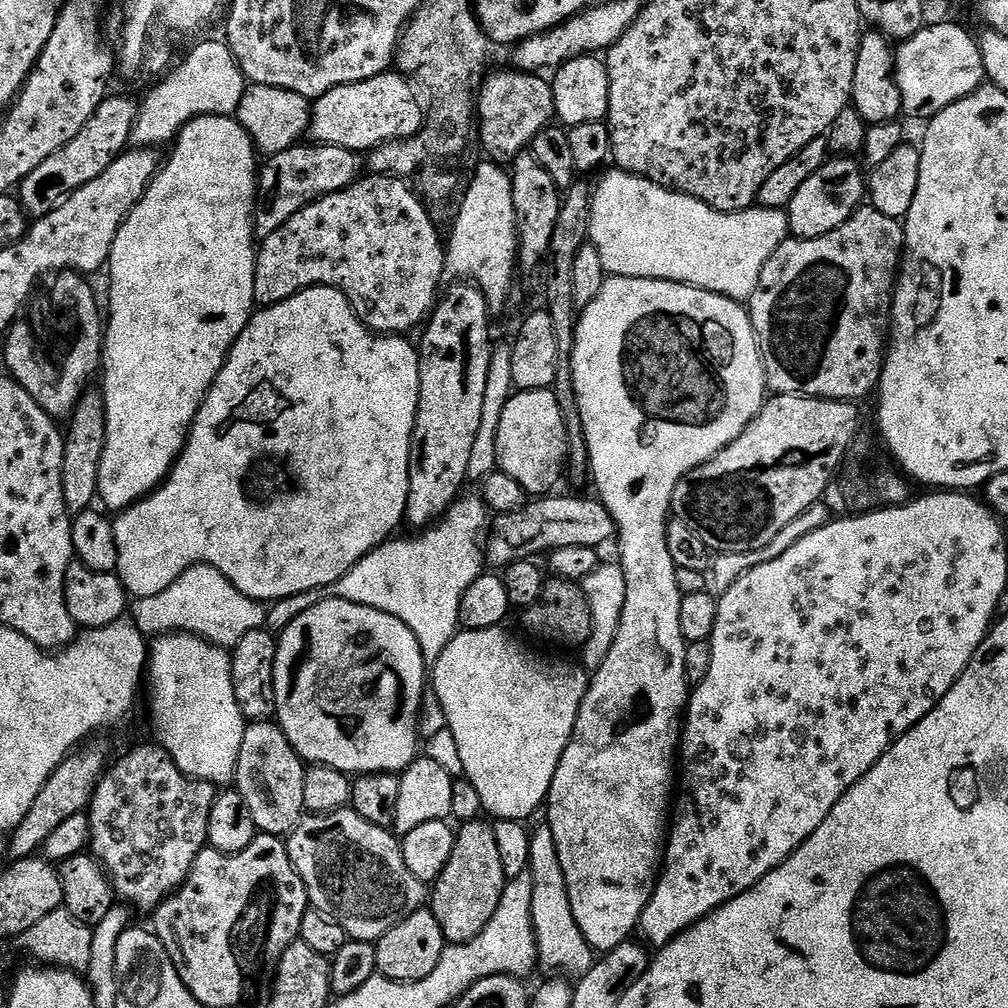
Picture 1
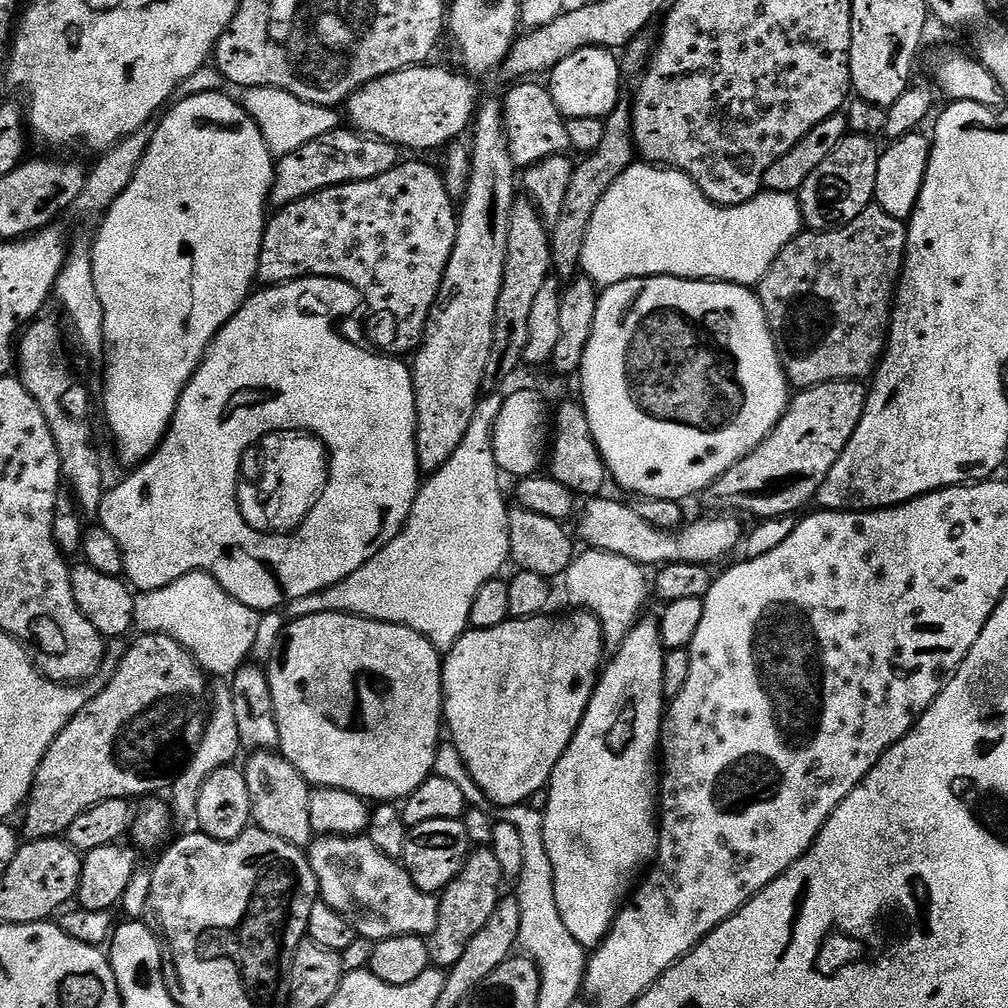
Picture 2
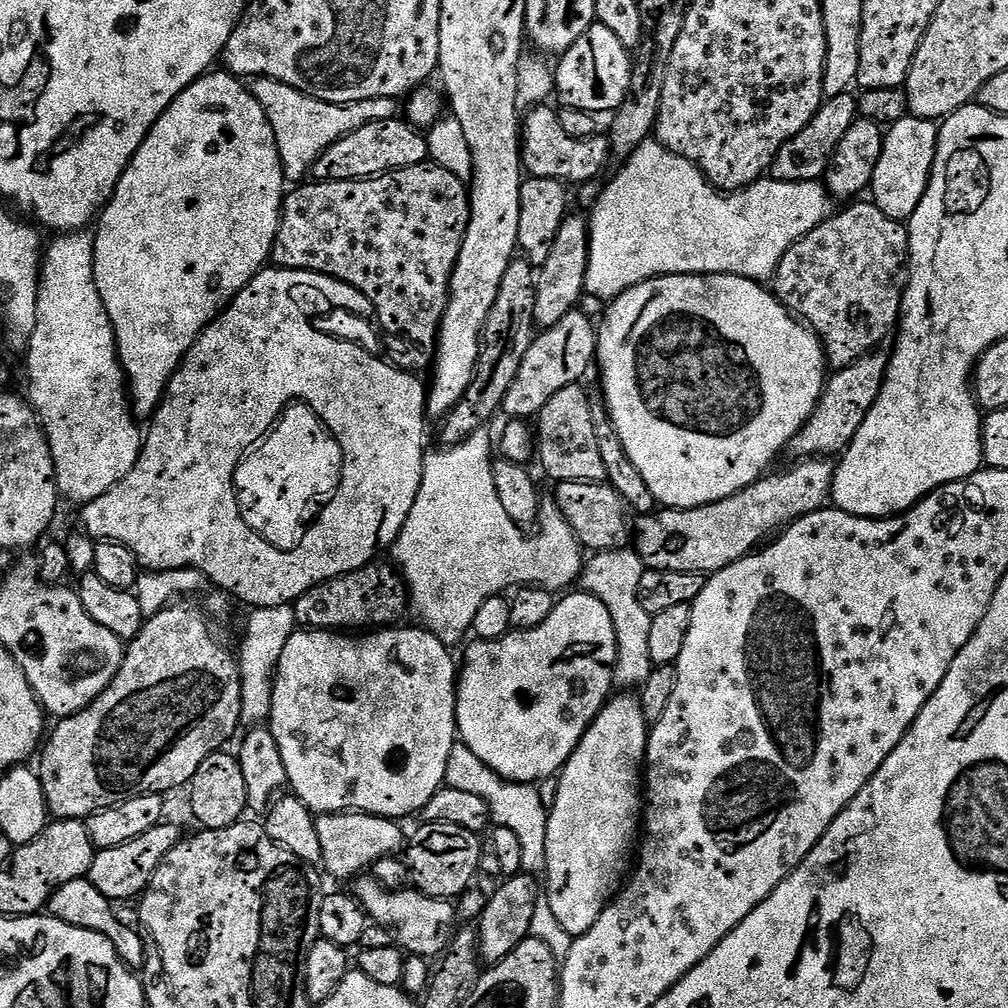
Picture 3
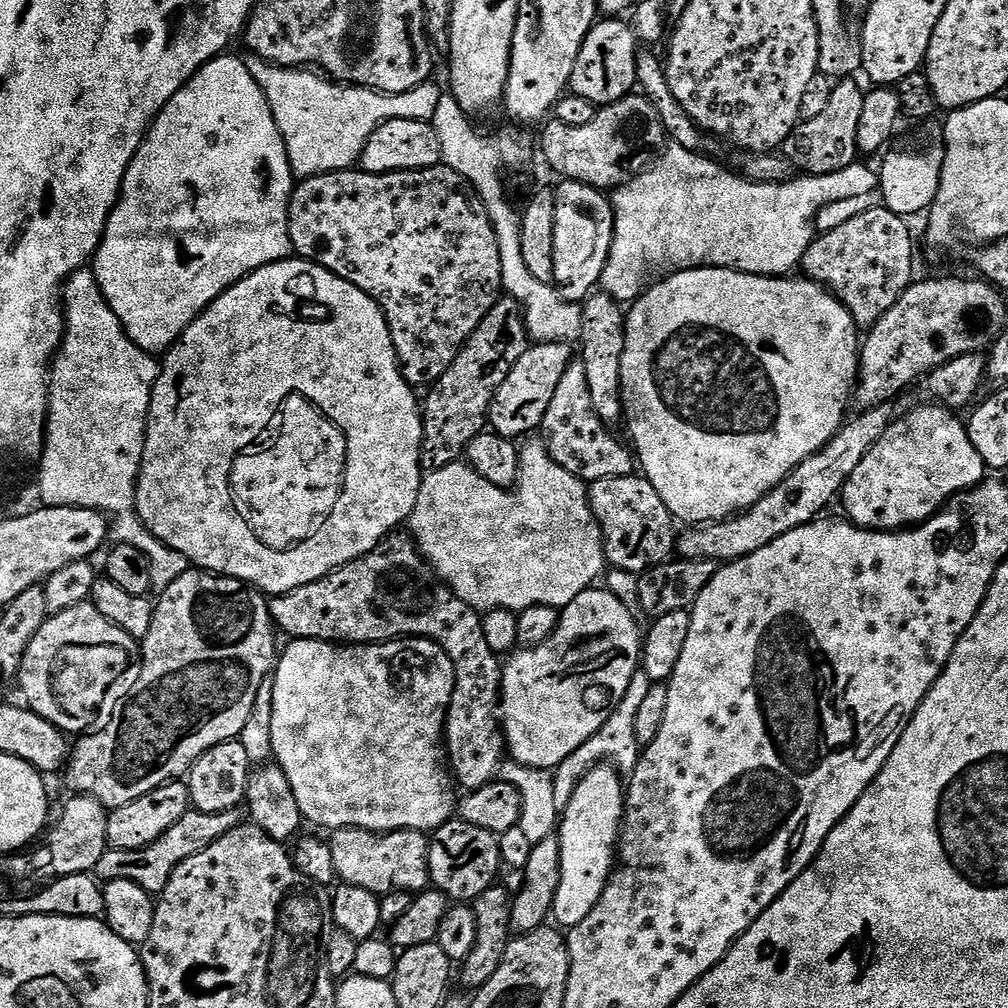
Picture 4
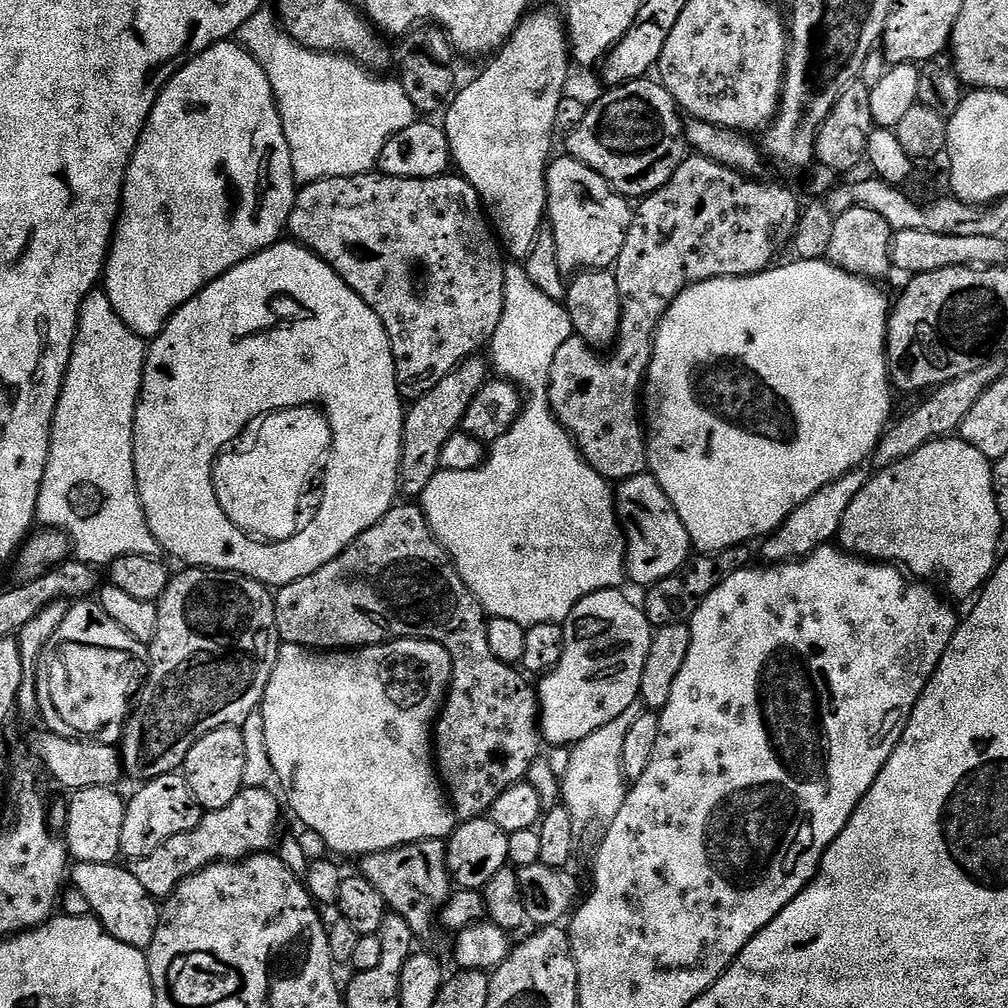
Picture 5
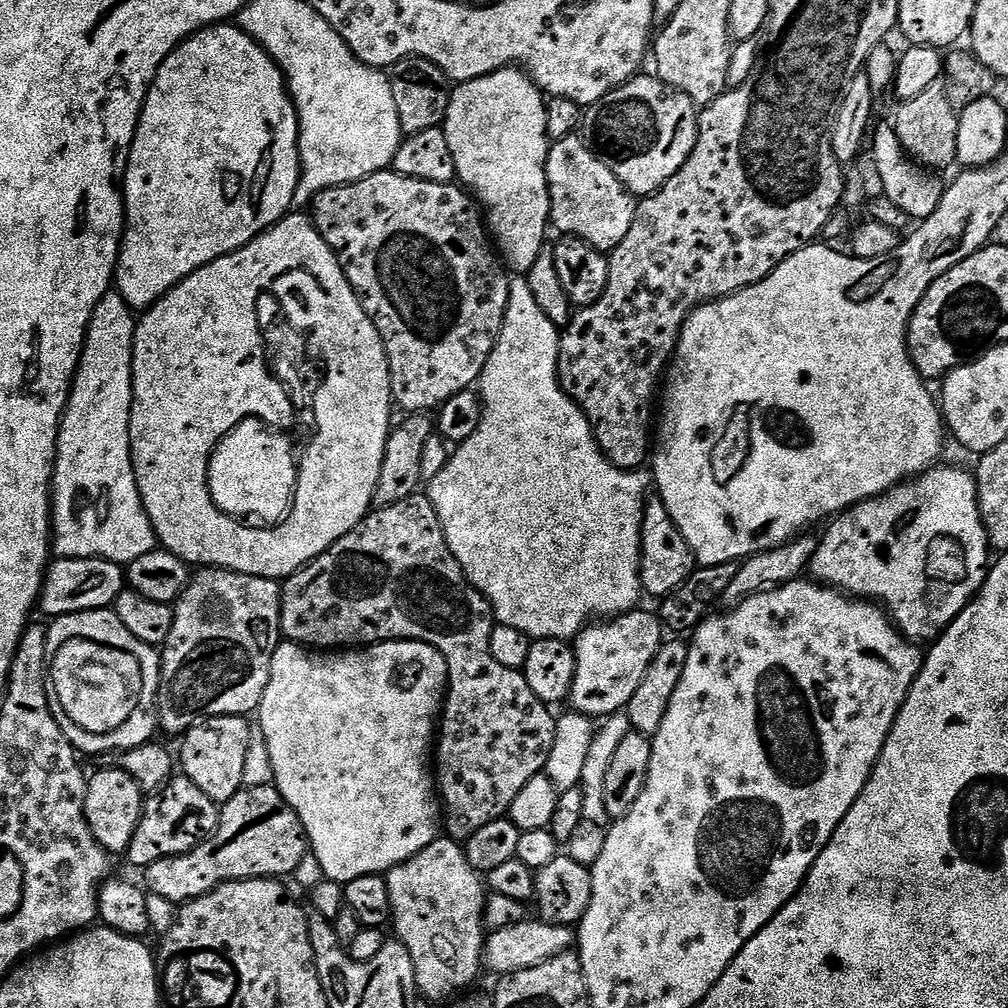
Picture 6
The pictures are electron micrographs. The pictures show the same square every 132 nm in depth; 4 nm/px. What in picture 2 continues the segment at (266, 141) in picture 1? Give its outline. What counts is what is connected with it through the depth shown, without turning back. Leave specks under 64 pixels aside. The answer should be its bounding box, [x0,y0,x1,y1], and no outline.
[238,86,342,158]

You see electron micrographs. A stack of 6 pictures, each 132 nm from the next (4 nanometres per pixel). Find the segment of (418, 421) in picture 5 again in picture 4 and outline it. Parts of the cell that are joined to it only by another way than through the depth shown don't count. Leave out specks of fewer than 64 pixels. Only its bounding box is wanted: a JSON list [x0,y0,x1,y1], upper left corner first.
[420,298,530,470]

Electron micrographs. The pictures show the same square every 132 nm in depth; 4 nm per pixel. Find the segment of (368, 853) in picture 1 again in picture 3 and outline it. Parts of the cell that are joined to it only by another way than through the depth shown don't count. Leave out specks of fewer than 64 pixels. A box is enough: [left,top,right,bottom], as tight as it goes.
[354,874,458,958]

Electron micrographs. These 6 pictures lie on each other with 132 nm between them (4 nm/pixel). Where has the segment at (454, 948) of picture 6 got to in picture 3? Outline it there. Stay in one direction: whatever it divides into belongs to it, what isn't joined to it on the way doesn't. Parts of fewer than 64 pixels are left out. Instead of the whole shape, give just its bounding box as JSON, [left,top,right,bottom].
[315,812,406,880]

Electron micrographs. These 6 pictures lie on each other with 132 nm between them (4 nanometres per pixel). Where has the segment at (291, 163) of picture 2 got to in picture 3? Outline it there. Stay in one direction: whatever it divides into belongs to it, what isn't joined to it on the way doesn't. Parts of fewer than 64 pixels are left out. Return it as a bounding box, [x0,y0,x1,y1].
[310,118,428,182]

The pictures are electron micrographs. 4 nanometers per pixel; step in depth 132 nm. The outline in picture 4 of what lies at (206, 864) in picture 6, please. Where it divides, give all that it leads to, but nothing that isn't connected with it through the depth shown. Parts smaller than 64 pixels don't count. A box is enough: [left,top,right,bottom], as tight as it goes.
[94,808,242,894]

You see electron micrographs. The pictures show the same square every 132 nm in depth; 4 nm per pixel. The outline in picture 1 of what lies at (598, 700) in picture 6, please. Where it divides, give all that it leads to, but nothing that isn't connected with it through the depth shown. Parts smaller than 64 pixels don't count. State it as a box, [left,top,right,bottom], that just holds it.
[430,627,590,822]

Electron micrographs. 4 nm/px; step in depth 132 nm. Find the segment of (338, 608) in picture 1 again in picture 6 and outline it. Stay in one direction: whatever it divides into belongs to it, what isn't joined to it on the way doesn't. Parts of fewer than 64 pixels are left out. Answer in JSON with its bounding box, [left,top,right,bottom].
[258,640,448,884]

